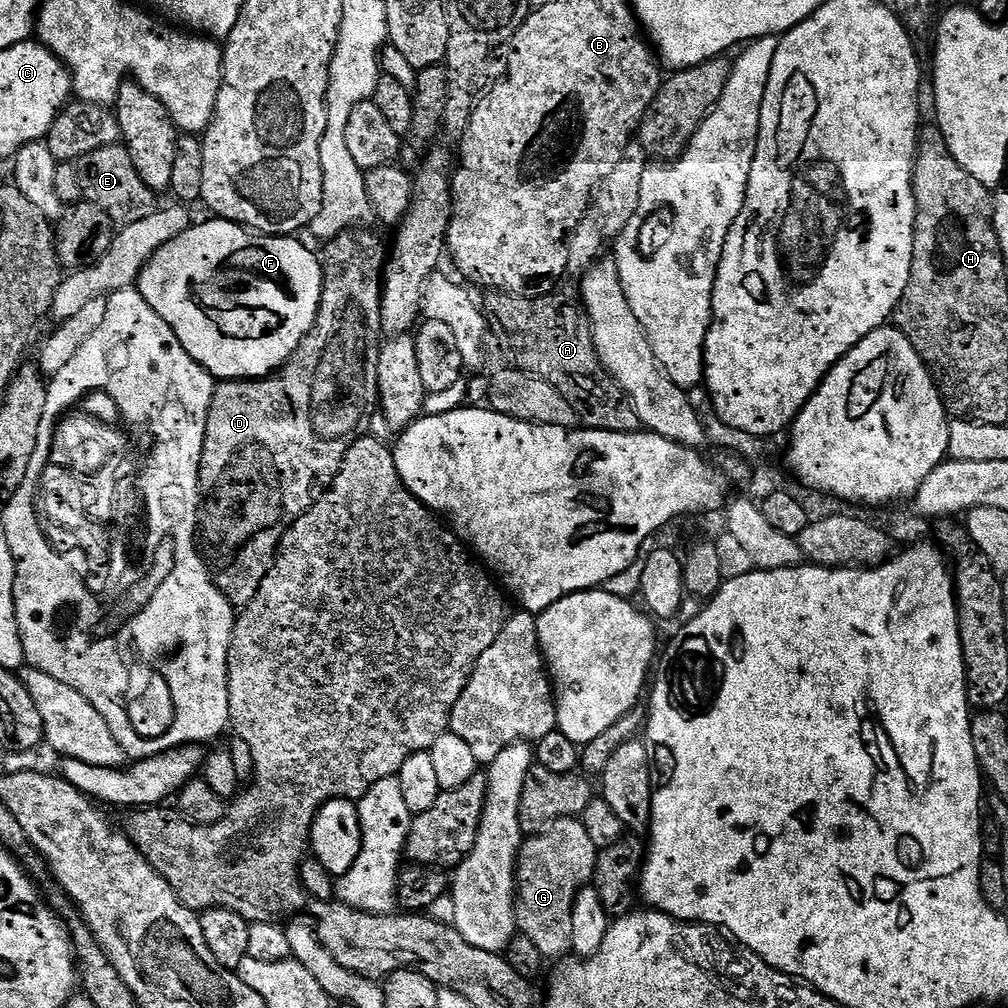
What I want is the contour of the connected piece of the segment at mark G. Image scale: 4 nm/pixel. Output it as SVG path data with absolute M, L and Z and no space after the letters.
M569 818L566 820L556 820L553 824L548 825L543 832L539 834L532 834L527 837L520 845L520 857L516 860L516 926L519 935L531 938L533 942L538 946L538 950L542 950L545 961L556 962L561 958L567 957L572 952L571 935L572 930L572 918L574 914L574 898L580 893L582 888L587 888L593 883L596 875L596 853L597 849L594 846L594 842L590 838L589 832L586 831L583 819Z

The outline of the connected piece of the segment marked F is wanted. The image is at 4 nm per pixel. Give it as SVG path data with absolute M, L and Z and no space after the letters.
M207 219L201 224L193 223L182 234L178 234L178 238L174 238L174 242L166 242L166 246L162 246L162 250L154 253L150 262L146 262L146 266L140 272L138 281L140 293L142 298L146 298L146 302L150 302L150 306L154 306L154 314L158 314L158 318L162 318L162 322L166 322L166 326L170 326L170 330L174 330L178 342L182 342L186 354L190 354L190 358L194 358L194 362L202 365L217 381L263 380L265 376L271 376L272 373L280 371L288 363L291 356L298 350L302 338L306 338L306 334L314 326L324 289L325 267L321 257L317 253L315 256L302 241L296 240L300 238L295 235L265 236L229 220Z

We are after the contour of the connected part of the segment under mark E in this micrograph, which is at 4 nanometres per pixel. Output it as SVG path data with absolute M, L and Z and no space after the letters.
M119 143L106 145L102 149L94 150L93 153L75 161L78 178L81 182L81 194L83 199L89 200L98 210L106 210L113 225L123 226L142 222L142 218L150 218L158 207L157 193L142 182L142 174L134 170L134 162L130 158L127 147Z

